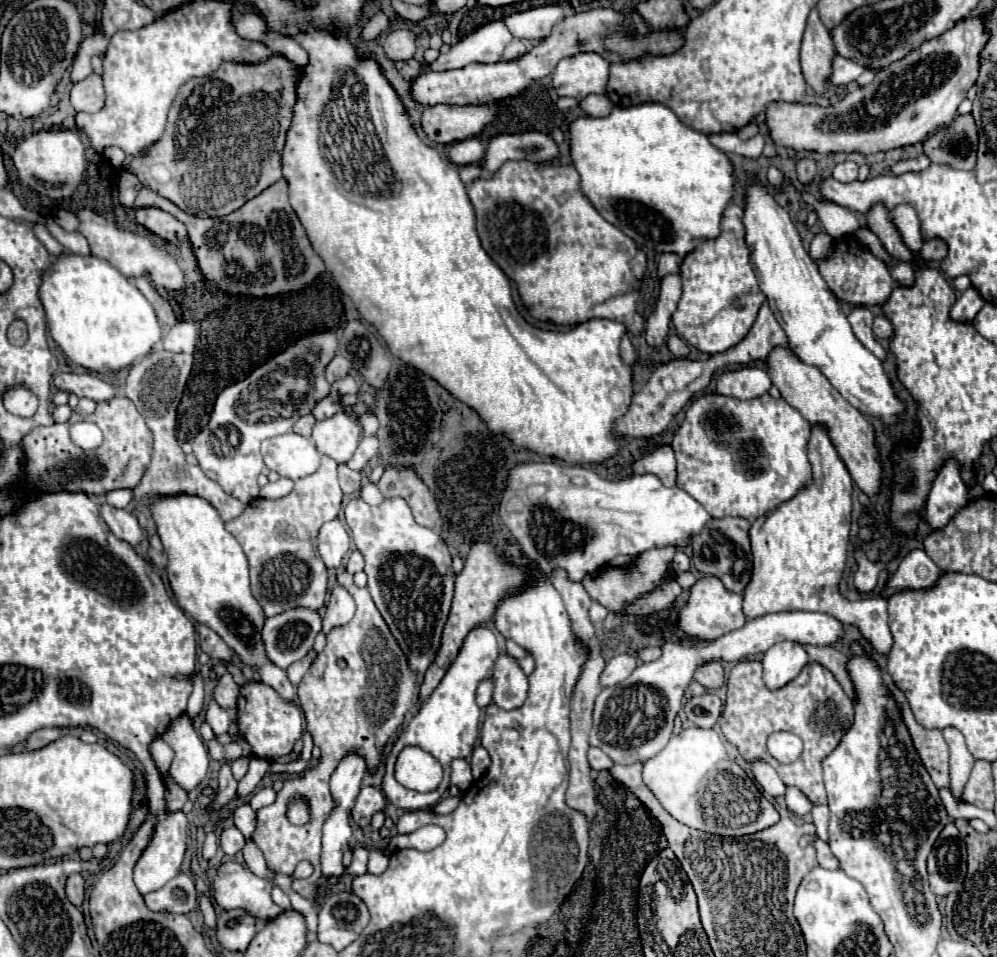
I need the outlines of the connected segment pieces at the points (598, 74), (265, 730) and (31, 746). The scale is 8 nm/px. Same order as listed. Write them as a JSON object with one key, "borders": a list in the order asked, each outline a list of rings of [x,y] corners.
{"borders":[[[[597,53],[565,57],[553,71],[553,89],[561,97],[585,99],[589,93],[605,93],[609,63]]],[[[247,683],[239,693],[239,731],[251,743],[253,755],[261,759],[279,759],[293,751],[295,741],[303,731],[303,715],[295,703],[285,703],[275,689],[265,683]]],[[[39,729],[29,735],[27,739],[27,751],[37,751],[49,743],[53,743],[61,735],[59,729]]]]}

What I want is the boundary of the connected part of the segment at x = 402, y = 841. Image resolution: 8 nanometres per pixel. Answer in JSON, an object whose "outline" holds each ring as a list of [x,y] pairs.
{"outline":[[[425,825],[425,827],[417,829],[415,833],[391,837],[389,851],[405,849],[405,847],[413,847],[413,849],[419,849],[419,851],[429,851],[429,849],[435,849],[437,845],[441,845],[443,839],[445,839],[445,831],[441,827]]]}

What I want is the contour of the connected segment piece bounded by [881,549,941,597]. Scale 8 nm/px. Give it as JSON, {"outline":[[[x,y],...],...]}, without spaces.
{"outline":[[[913,549],[905,559],[899,563],[895,575],[887,583],[881,595],[891,597],[893,593],[901,589],[929,589],[937,583],[941,577],[941,569],[929,559],[929,555],[923,549]]]}

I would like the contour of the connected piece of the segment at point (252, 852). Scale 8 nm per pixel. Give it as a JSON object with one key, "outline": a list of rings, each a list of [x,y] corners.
{"outline":[[[249,839],[243,847],[243,855],[245,855],[245,863],[247,867],[261,879],[267,879],[269,883],[273,883],[273,871],[265,865],[265,859],[263,859],[263,853],[257,849],[257,845]]]}

